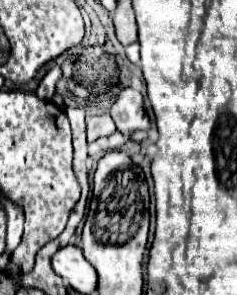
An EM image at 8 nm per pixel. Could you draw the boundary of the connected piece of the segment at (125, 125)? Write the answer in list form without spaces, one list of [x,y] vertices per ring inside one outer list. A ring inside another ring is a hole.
[[[123,89],[117,97],[117,101],[111,107],[111,117],[117,125],[117,129],[127,137],[135,129],[147,131],[151,127],[149,115],[143,107],[143,95],[135,89]]]

